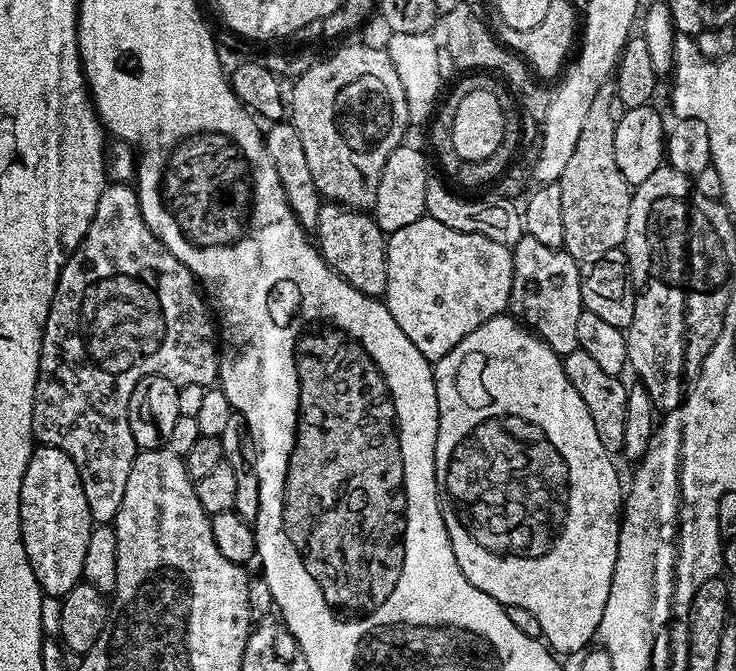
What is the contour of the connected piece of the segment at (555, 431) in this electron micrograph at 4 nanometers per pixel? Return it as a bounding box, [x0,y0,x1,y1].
[435,314,622,653]

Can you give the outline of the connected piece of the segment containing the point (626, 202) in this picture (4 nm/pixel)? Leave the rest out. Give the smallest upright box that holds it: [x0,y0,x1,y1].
[558,83,633,262]

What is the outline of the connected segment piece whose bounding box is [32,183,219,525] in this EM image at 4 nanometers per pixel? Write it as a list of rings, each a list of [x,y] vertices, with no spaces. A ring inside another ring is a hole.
[[[109,183],[104,189],[102,198],[98,198],[98,210],[94,210],[94,218],[90,222],[90,230],[86,230],[80,247],[69,256],[64,263],[62,274],[56,283],[54,298],[50,302],[50,314],[46,318],[44,333],[40,339],[40,365],[36,379],[34,394],[34,410],[32,411],[32,434],[41,445],[62,450],[78,466],[78,474],[82,478],[82,490],[86,494],[86,506],[90,506],[93,525],[112,524],[118,514],[118,506],[122,506],[122,494],[126,490],[126,478],[130,474],[130,466],[137,454],[137,446],[130,432],[127,408],[130,406],[131,391],[142,378],[147,375],[164,376],[178,388],[186,385],[202,385],[213,387],[219,379],[218,328],[202,295],[202,289],[195,276],[186,265],[174,258],[170,250],[146,226],[140,209],[140,199],[136,196],[135,187],[128,184]]]

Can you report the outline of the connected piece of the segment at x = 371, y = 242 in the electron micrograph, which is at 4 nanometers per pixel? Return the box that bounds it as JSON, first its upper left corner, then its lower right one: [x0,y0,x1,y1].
[314,202,388,297]

